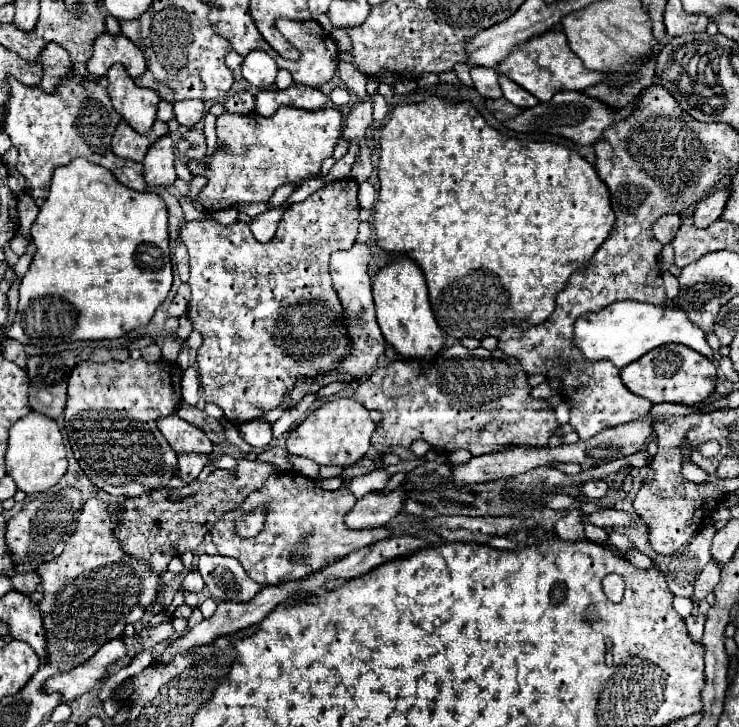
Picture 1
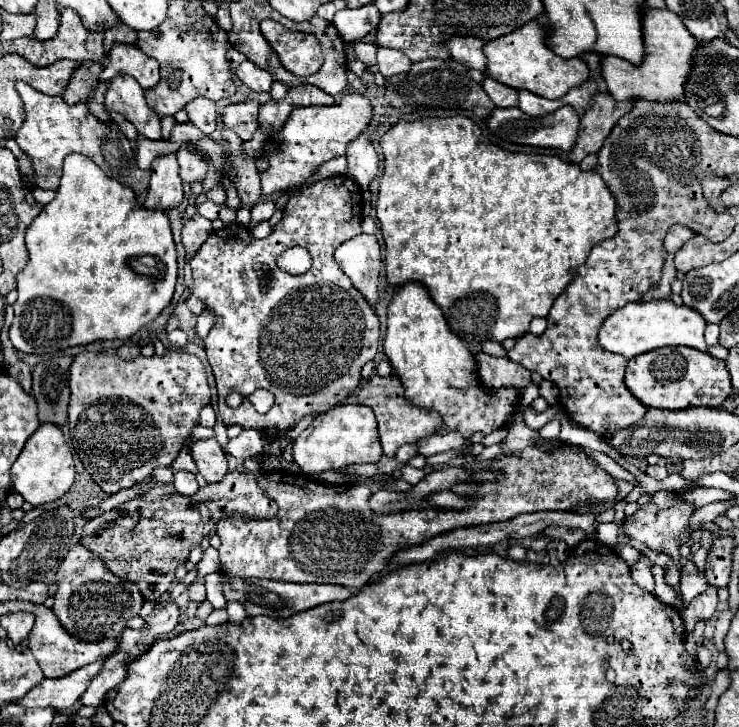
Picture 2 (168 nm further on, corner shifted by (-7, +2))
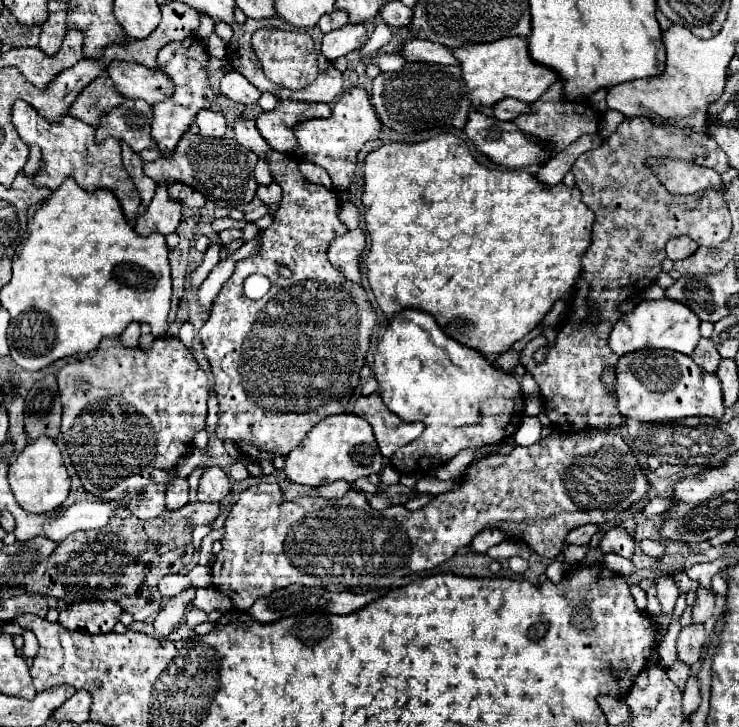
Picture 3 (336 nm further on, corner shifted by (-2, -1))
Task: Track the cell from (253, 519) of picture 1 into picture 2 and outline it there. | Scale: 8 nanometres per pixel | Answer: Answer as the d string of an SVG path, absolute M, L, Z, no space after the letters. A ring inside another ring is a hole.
M229 472L223 482L207 484L193 496L173 494L153 502L143 498L123 502L119 508L89 520L79 542L97 554L105 562L105 568L115 576L135 582L145 602L159 602L161 594L169 590L177 566L187 562L193 546L201 544L211 532L215 532L215 526L223 516L235 512L253 518L271 518L277 514L277 506L267 498L253 476Z

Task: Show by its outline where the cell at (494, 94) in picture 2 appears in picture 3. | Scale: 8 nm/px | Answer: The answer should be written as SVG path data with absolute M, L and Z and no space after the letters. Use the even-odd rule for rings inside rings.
M508 97L508 99L498 101L492 109L494 109L494 115L498 119L502 119L502 121L514 121L520 113L524 113L524 109L528 109L528 105L522 103L522 101L518 101L518 99Z

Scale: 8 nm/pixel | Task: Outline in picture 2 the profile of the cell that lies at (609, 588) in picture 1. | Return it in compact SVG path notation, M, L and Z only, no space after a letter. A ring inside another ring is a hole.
M641 556L639 564L631 570L631 574L633 574L633 580L637 586L641 586L643 590L649 590L651 594L655 592L655 580L651 576L651 566L649 566L649 560L645 556Z

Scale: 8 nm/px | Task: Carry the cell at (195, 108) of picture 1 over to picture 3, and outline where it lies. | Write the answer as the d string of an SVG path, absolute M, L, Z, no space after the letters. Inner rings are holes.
M200 109L194 123L200 127L200 135L206 135L206 137L222 137L228 125L222 113L216 113L210 109Z

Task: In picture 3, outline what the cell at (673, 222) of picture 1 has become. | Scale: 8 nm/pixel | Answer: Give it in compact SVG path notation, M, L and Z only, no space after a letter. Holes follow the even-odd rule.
M674 237L666 243L666 255L672 261L678 261L678 259L692 255L696 249L698 249L698 245L690 237Z

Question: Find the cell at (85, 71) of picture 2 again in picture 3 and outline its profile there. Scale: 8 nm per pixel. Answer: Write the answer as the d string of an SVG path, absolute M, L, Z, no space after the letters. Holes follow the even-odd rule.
M102 73L100 77L90 81L88 87L84 87L84 91L76 97L68 113L96 127L98 119L106 113L106 109L112 109L120 103L124 103L124 99L112 89L112 81L108 81L108 75Z

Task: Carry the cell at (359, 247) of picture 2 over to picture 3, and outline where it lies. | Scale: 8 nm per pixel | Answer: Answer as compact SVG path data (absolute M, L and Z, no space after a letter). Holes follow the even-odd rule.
M362 229L348 231L346 235L332 241L328 259L330 263L340 269L350 281L362 283L360 279L360 255L366 249L366 235Z

